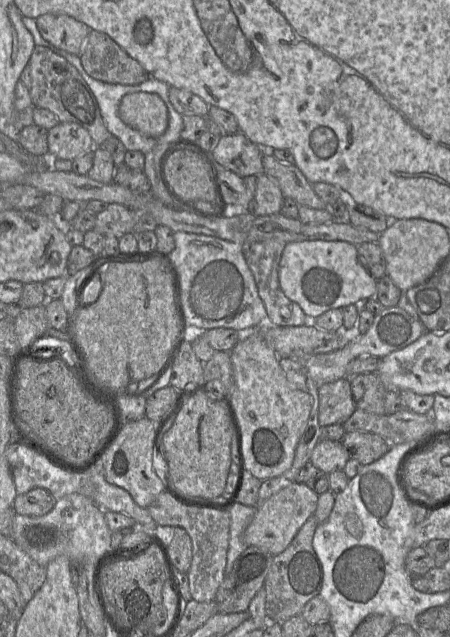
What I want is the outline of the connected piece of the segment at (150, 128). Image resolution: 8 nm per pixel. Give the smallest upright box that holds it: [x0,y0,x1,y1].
[119,92,168,138]

